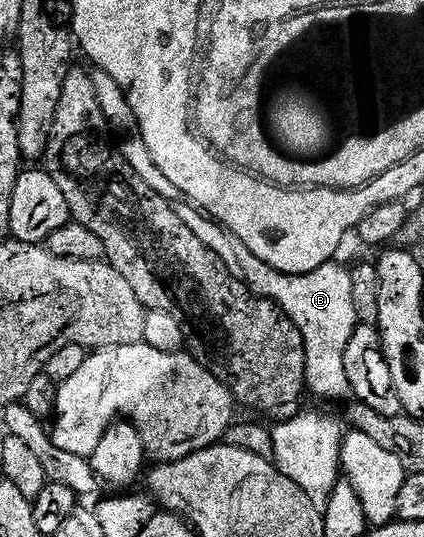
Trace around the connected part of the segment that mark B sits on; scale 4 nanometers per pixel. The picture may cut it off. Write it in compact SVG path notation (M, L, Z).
M234 243L232 250L240 263L241 280L246 282L250 292L279 305L288 315L290 325L302 337L302 347L306 352L307 390L330 401L337 397L349 398L351 392L348 375L344 375L344 351L348 339L352 339L360 324L352 295L351 270L339 263L331 263L309 271L283 271L256 259L248 247Z

